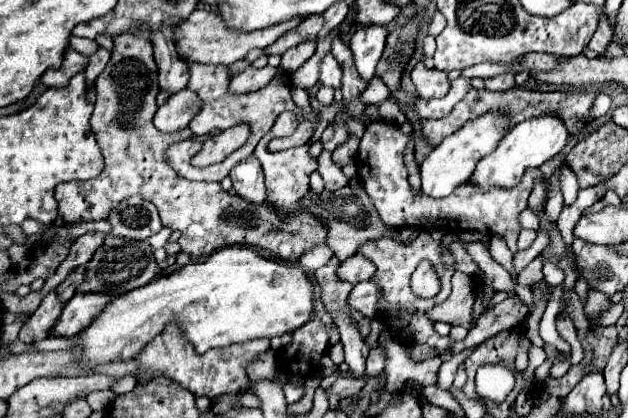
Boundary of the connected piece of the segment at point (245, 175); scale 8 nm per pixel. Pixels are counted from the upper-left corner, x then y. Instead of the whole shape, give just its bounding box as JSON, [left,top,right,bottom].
[229,156,267,204]

